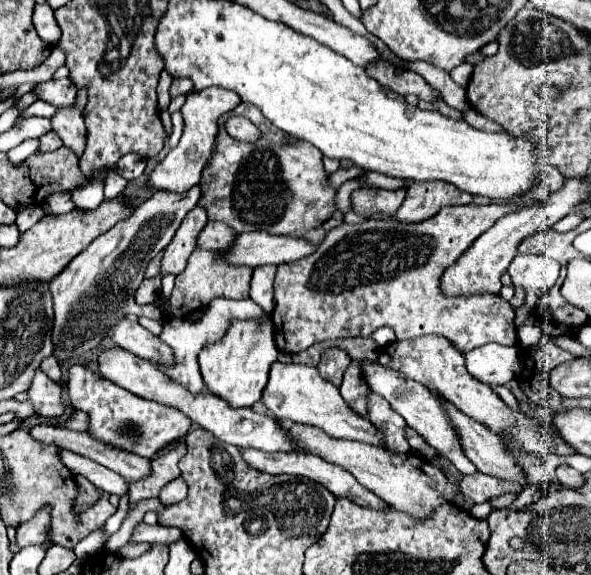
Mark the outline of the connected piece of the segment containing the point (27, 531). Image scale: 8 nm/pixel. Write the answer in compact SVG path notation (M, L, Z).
M44 505L32 521L18 525L16 531L18 531L16 533L18 547L42 545L44 549L48 549L52 545L52 539L50 539L50 507Z

